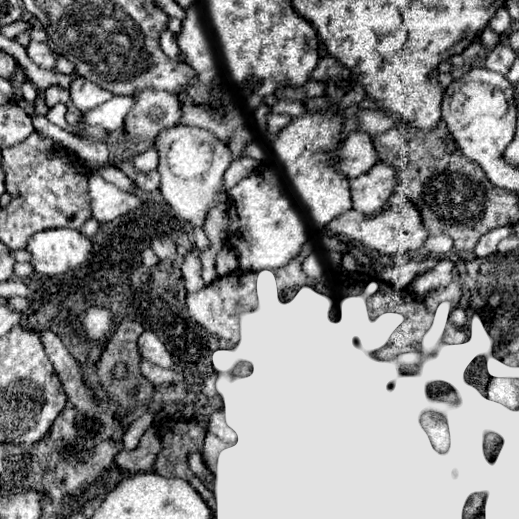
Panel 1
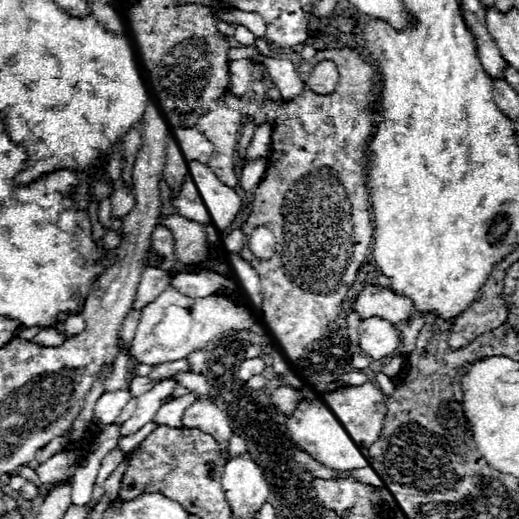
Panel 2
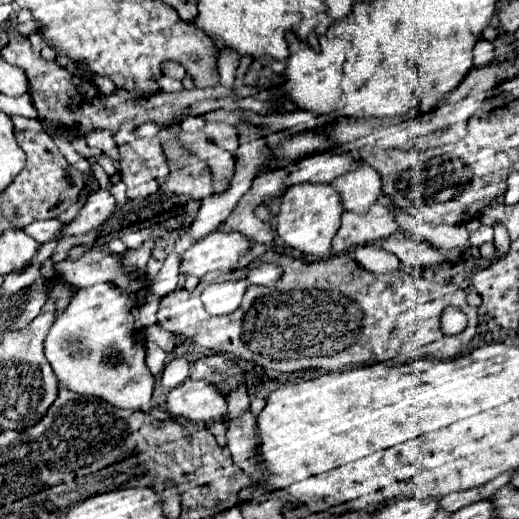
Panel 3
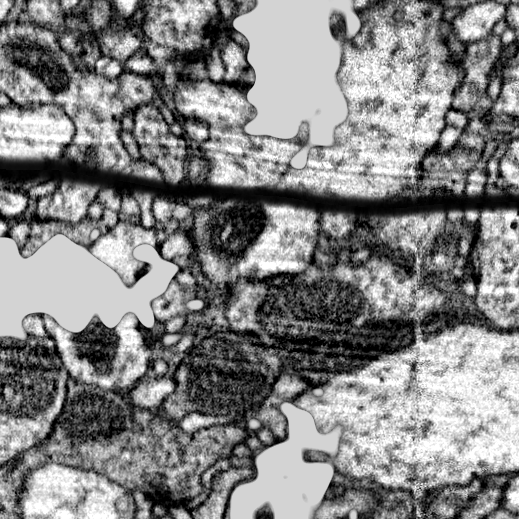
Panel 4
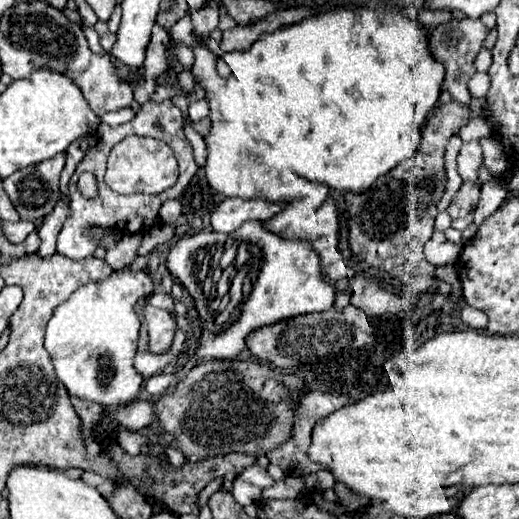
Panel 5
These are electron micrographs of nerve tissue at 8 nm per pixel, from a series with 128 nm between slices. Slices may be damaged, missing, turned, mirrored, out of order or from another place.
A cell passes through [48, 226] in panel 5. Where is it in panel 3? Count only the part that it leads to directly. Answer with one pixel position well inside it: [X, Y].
[11, 81]

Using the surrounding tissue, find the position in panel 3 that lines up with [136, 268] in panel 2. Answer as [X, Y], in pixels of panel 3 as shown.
[236, 129]

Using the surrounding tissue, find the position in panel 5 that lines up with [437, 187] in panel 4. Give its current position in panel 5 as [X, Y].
[434, 156]

